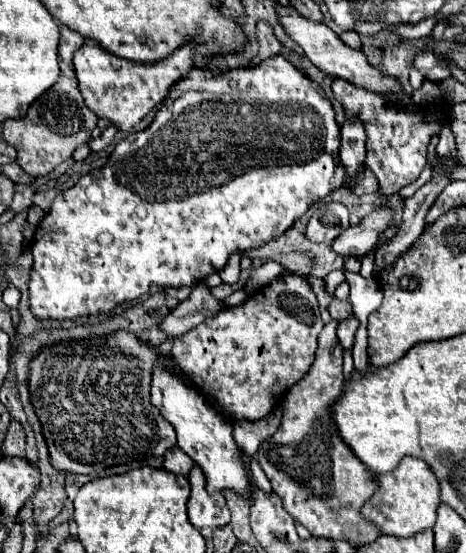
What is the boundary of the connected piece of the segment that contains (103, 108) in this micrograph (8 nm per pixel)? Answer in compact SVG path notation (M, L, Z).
M85 39L85 43L75 51L73 67L75 67L75 75L79 81L79 89L85 99L85 105L93 113L97 113L97 117L109 119L119 129L127 131L133 125L137 125L153 107L157 107L167 97L167 91L171 85L175 85L179 79L183 79L191 71L193 51L195 51L195 41L185 41L167 59L149 65L149 63L135 63L129 59L111 55L97 41Z

